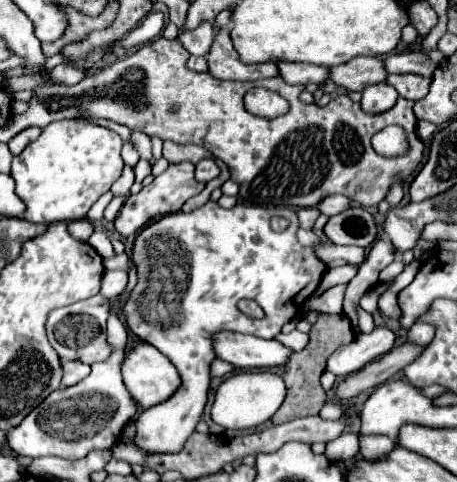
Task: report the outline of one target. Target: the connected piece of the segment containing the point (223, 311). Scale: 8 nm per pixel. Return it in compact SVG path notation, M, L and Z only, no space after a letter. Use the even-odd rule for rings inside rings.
M207 201L203 207L191 213L169 213L161 219L149 223L139 231L133 243L133 265L137 267L137 285L129 293L123 315L129 329L143 341L155 345L179 371L181 387L169 397L165 403L153 405L145 409L137 419L137 437L135 445L145 453L177 453L187 437L195 431L195 425L203 413L207 403L207 391L211 383L211 369L209 365L217 359L213 349L213 339L219 331L237 331L255 335L261 339L275 339L283 325L297 317L299 307L295 297L301 291L301 305L307 297L319 287L321 277L327 265L315 255L311 247L303 247L297 241L299 219L297 211L287 205L275 207L261 207L261 205L247 205L237 203L231 209L223 209L213 201ZM271 215L283 215L291 221L289 229L283 233L275 233L269 227ZM239 299L253 299L265 309L265 319L251 319L237 309Z

